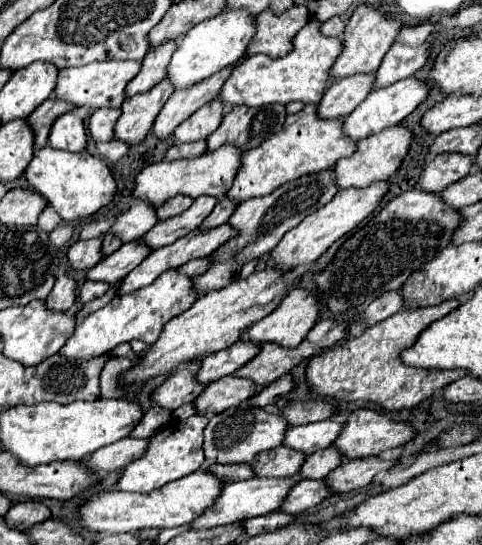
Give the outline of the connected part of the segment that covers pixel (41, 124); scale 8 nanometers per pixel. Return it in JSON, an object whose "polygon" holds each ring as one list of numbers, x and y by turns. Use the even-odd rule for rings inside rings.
{"polygon":[[45,99,43,105,39,105,31,115,29,123,35,129,35,147,45,147,47,145,47,135,51,131,51,125,55,123,57,115,63,115,75,107,67,107,67,103,59,103,59,99]]}

